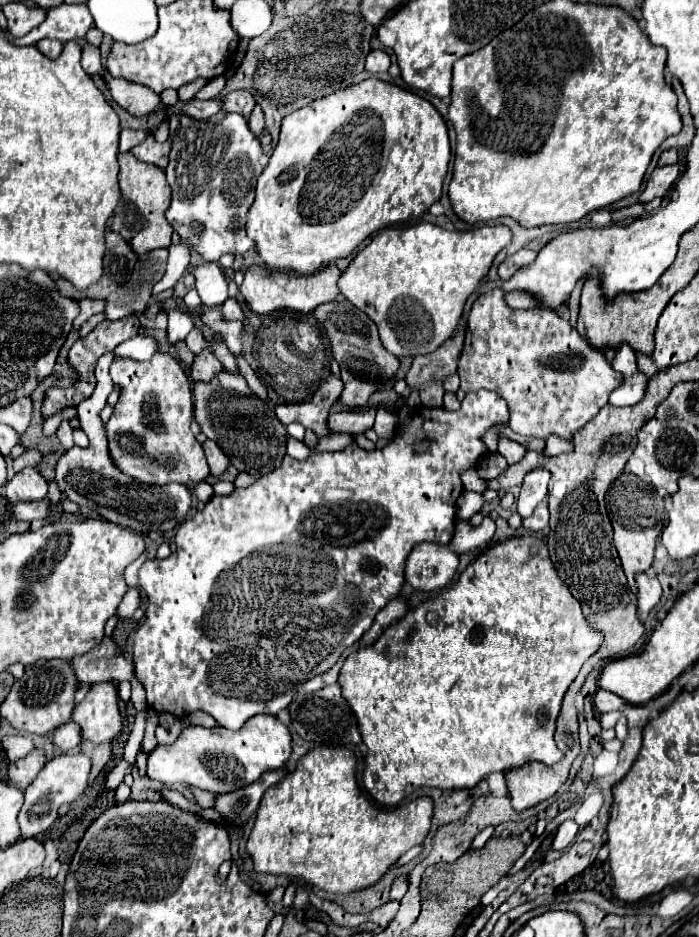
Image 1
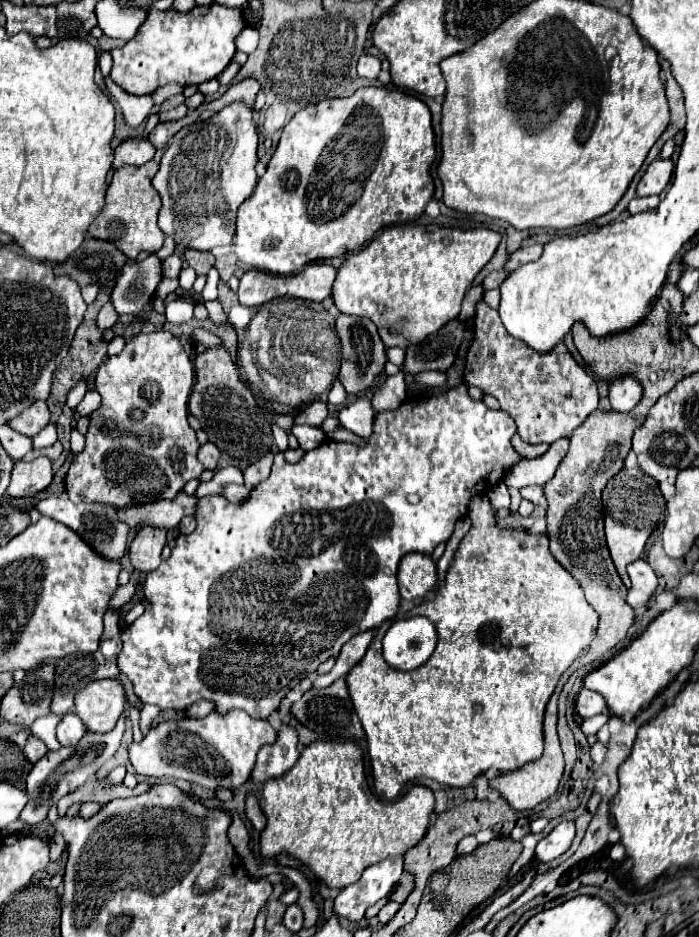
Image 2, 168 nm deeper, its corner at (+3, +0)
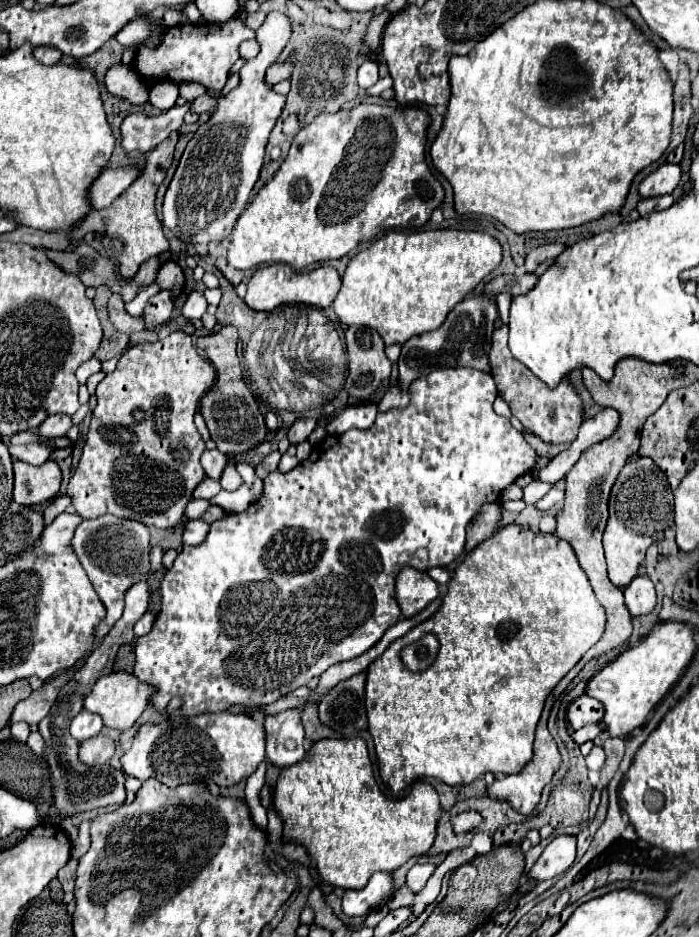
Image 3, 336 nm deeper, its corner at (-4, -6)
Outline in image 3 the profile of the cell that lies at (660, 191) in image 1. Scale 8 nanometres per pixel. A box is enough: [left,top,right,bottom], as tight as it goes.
[638,163,680,197]

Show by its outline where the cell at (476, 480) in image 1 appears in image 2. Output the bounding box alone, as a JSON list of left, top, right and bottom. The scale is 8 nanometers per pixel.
[345,493,597,801]

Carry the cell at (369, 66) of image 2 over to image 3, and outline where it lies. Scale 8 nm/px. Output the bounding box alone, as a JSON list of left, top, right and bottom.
[358,59,378,89]

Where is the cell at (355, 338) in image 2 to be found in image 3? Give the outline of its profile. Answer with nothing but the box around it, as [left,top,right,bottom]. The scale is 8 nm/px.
[346,327,392,399]

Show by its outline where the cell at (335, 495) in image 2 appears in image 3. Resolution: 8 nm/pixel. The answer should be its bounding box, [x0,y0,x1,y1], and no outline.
[134,367,536,717]

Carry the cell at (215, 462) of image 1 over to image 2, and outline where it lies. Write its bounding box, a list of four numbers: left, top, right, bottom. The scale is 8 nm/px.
[199,443,221,471]

